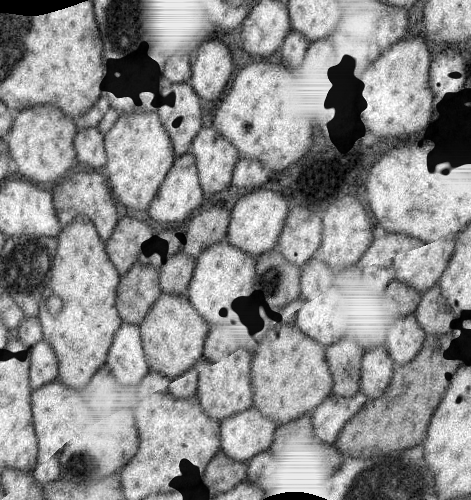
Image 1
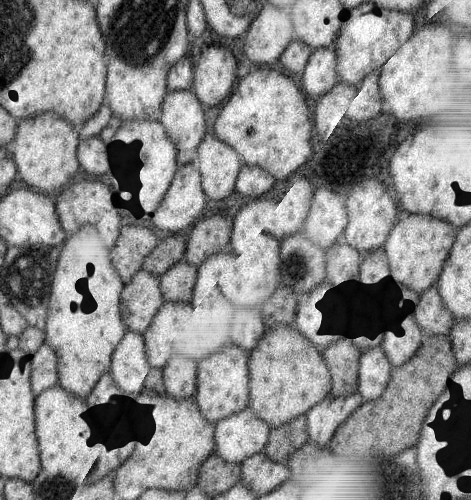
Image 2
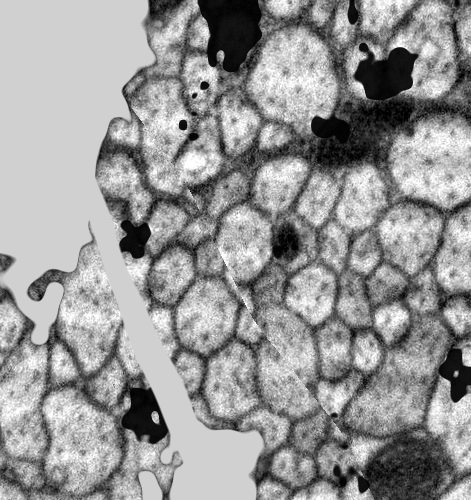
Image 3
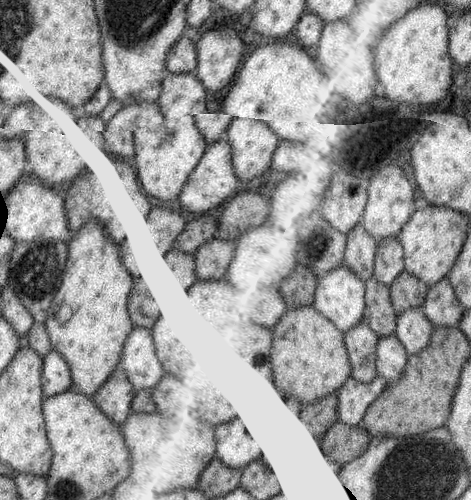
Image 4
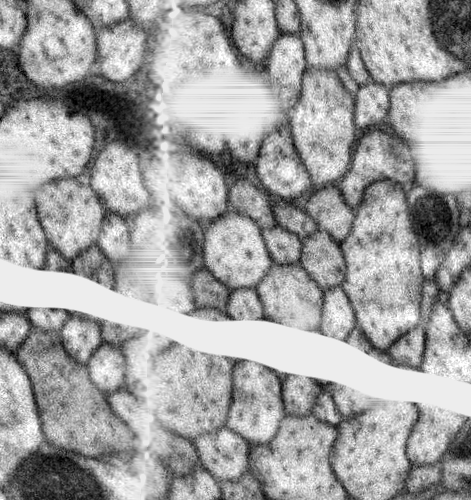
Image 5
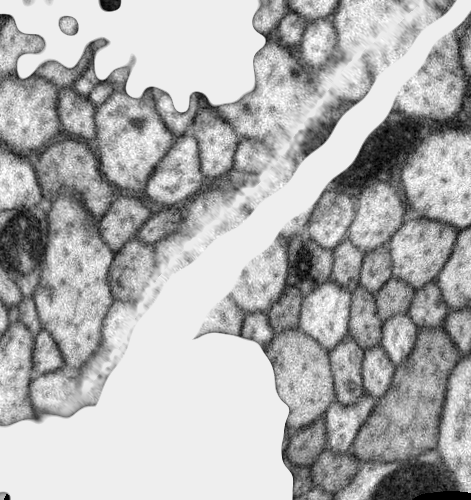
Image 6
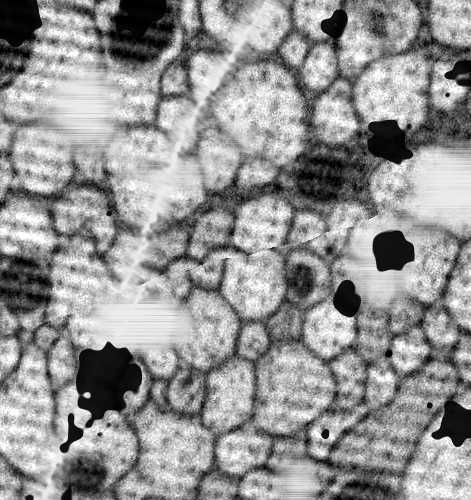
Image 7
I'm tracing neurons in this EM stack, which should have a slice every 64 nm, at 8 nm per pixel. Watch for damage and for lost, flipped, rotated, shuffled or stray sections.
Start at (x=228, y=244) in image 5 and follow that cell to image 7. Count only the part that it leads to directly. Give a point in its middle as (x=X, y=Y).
(x=254, y=282)

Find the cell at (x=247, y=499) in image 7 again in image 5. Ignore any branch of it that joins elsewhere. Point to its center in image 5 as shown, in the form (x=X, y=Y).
(x=191, y=494)

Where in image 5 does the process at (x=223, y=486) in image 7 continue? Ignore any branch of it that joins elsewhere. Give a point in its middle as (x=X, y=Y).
(x=246, y=496)

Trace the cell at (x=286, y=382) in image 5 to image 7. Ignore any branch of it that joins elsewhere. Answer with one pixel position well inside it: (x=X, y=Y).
(x=183, y=403)

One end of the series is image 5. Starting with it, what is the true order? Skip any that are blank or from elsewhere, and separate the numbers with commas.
5, 3, 6, 4, 1, 2, 7

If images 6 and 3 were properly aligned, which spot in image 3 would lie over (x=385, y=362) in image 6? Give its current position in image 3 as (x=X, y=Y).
(x=376, y=348)

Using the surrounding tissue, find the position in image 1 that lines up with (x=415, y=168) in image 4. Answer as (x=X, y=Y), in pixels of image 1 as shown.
(x=372, y=194)

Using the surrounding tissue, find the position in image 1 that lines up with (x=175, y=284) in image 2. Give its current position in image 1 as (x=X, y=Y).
(x=172, y=280)

